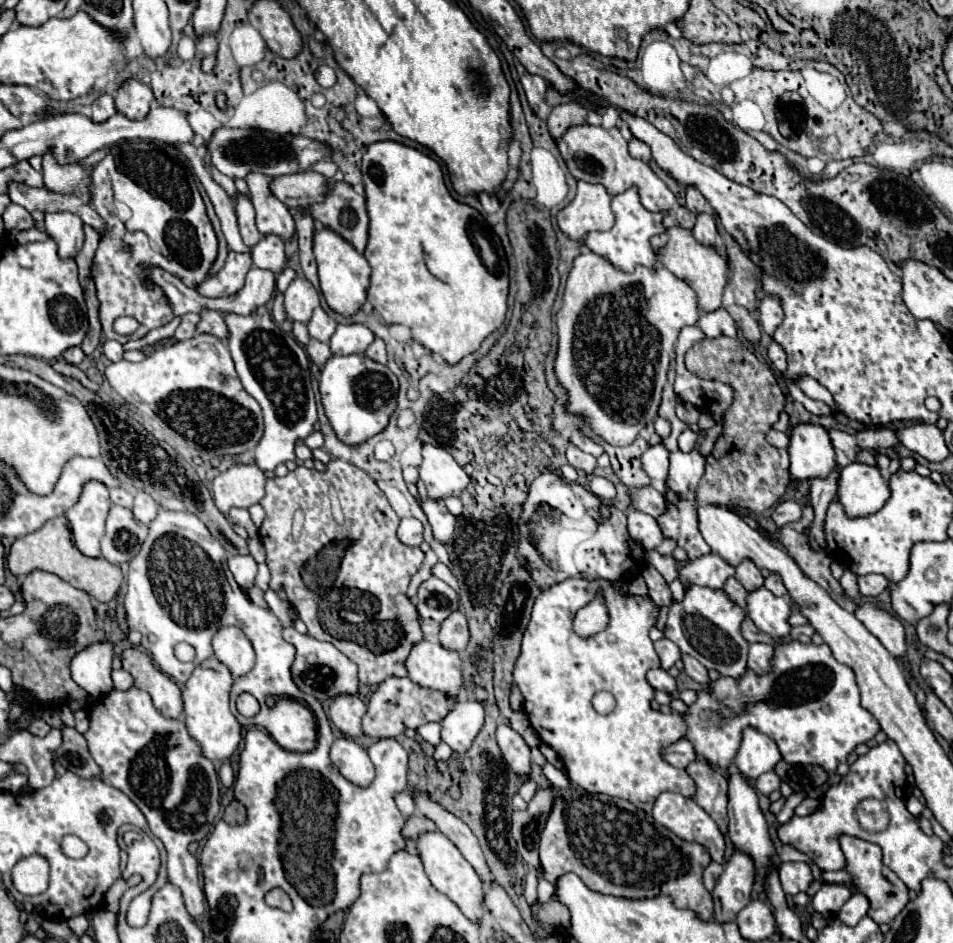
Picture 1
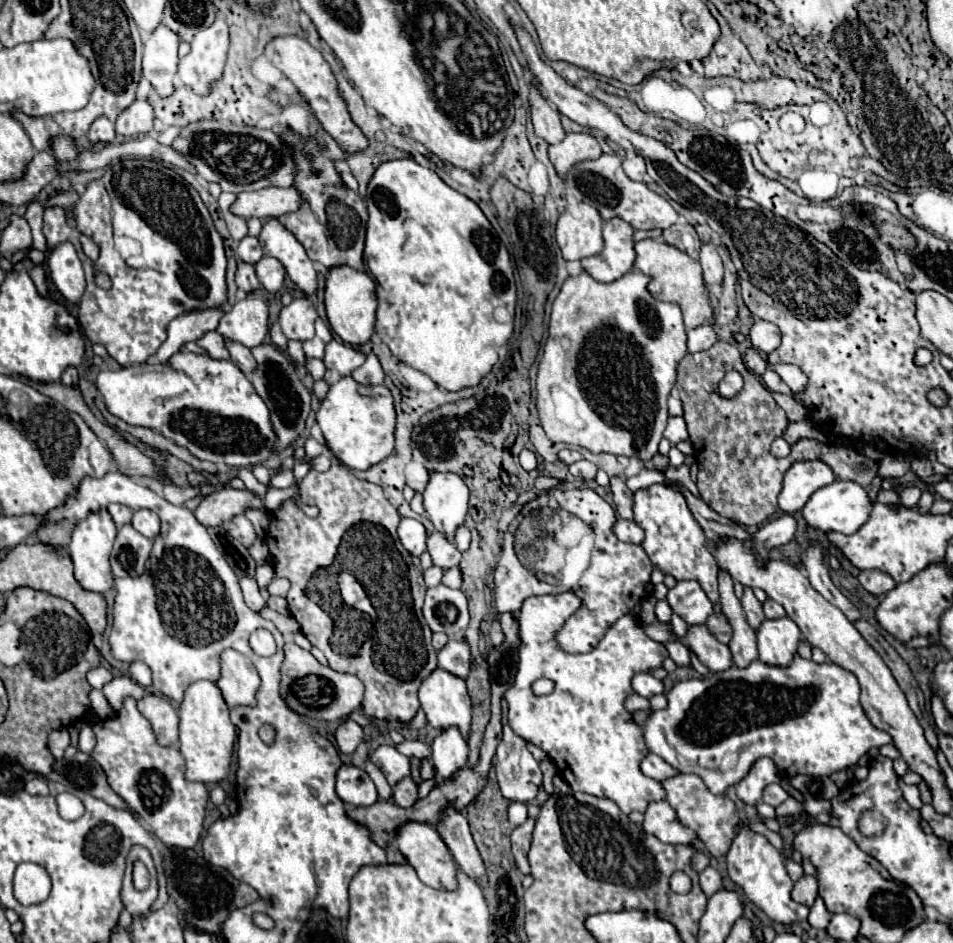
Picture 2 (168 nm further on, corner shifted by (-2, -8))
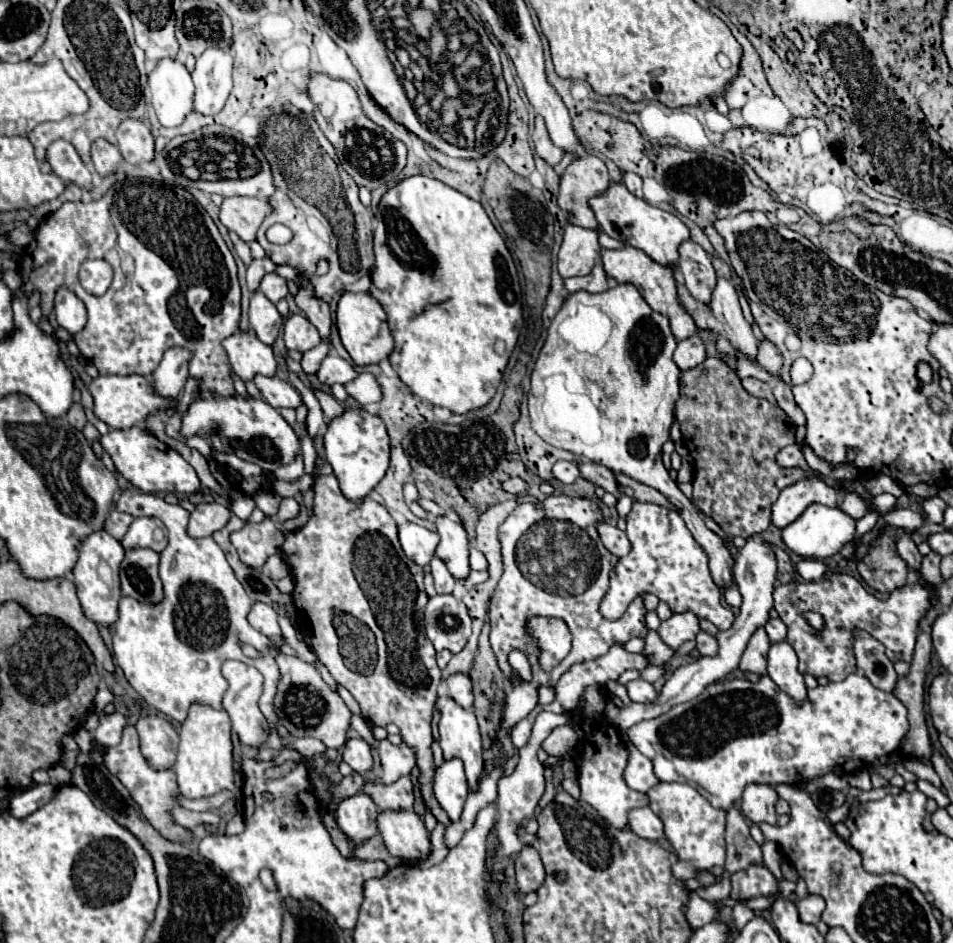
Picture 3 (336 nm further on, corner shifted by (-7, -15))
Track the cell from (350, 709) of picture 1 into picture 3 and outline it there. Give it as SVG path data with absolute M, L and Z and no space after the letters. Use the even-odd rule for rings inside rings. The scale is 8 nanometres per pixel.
M348 739L342 749L342 761L348 763L360 775L372 771L374 765L370 745L364 739Z

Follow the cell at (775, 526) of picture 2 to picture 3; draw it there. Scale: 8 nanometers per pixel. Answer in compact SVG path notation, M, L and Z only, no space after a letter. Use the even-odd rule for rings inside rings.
M748 539L748 543L738 551L738 559L736 559L736 565L734 565L734 579L738 581L738 587L740 587L740 593L742 593L742 607L740 607L740 613L738 613L734 625L728 631L716 633L718 653L714 657L700 657L698 661L692 661L684 667L678 667L668 677L662 691L658 693L658 697L652 703L630 703L626 707L616 707L612 701L608 701L604 711L602 711L602 717L604 717L606 723L614 725L618 731L624 733L628 727L632 727L632 725L636 725L644 719L654 719L654 717L670 711L674 705L680 705L680 703L686 703L686 701L698 697L708 685L712 685L716 681L722 681L730 671L734 671L738 667L740 655L744 653L752 633L768 623L768 619L770 619L768 613L774 607L772 591L774 591L774 585L776 585L776 557L764 541Z

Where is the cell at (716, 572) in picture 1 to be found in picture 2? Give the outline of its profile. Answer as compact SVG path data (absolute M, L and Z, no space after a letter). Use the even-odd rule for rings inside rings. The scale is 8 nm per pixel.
M679 580L669 590L667 602L687 624L703 624L715 612L713 602L697 580Z

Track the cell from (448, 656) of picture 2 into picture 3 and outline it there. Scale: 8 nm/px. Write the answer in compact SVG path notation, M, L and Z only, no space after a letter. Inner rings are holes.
M456 673L448 677L446 681L450 697L462 707L462 709L472 709L472 681L468 675Z

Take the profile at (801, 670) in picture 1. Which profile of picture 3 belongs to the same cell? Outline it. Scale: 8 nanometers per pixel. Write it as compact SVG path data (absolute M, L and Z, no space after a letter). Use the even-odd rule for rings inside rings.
M852 673L844 681L808 689L802 707L796 707L796 703L768 679L768 675L754 683L748 679L712 683L712 687L706 687L696 699L680 703L656 719L636 723L636 727L626 731L626 737L652 761L654 775L660 781L684 781L706 797L712 807L726 811L742 797L742 791L750 783L802 785L834 769L838 775L848 775L870 767L874 759L894 753L906 733L906 707L892 693L876 691L864 675Z

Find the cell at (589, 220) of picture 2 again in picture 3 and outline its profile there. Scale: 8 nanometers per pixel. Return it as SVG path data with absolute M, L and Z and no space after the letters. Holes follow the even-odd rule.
M568 225L558 253L558 273L562 279L588 275L600 257L598 231Z

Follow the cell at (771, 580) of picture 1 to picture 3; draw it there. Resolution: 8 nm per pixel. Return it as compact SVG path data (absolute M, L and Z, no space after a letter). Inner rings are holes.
M770 619L770 621L766 623L764 631L768 633L770 643L780 643L780 641L786 639L786 627L784 627L784 623L782 623L780 619Z

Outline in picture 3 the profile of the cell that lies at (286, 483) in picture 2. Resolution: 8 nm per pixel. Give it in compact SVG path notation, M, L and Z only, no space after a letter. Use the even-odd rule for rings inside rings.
M293 497L282 498L277 519L280 522L294 518L300 511L300 505Z

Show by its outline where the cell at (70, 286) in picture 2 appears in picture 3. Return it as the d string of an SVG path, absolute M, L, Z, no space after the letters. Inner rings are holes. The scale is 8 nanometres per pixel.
M60 289L56 293L54 313L56 313L58 327L62 327L64 331L68 331L68 335L80 333L84 329L84 325L86 325L84 303L80 303L80 299L76 299L76 295L72 295L70 291Z

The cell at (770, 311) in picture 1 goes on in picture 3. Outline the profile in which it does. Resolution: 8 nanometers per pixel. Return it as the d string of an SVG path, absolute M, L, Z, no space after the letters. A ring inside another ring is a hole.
M762 341L760 343L760 351L758 351L758 363L774 377L780 377L780 369L782 369L782 355L780 351L770 343L770 341Z

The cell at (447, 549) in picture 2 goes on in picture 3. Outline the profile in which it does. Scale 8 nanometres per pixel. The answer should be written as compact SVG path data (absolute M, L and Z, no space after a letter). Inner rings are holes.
M432 559L430 561L430 567L432 567L432 577L434 577L434 589L438 595L442 593L452 593L454 591L454 579L452 575L448 575L448 569L444 567L444 563L440 563L440 559Z

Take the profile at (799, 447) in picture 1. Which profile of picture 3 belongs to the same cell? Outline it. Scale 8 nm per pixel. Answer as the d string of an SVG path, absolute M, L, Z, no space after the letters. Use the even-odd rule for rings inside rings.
M814 477L800 479L798 483L782 489L778 501L772 505L772 525L784 529L792 521L796 521L804 513L804 509L812 503L836 507L838 495L832 487Z

